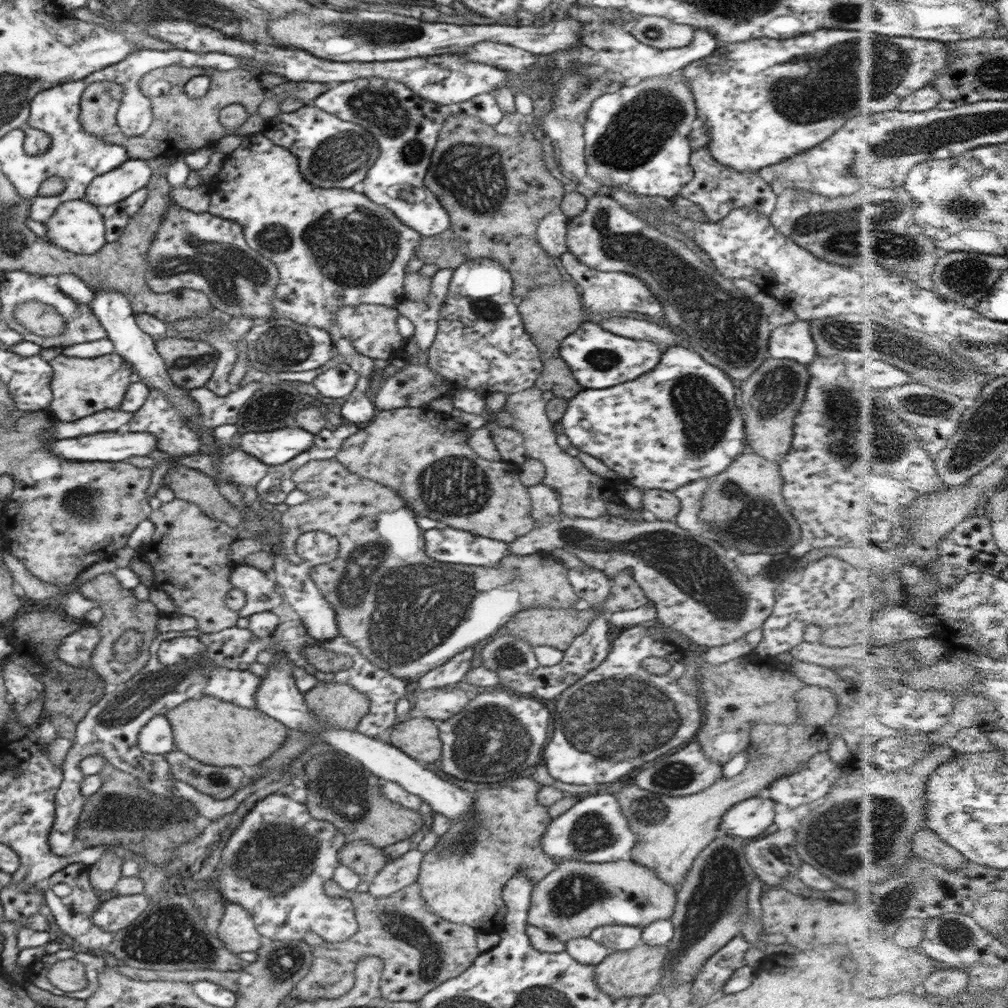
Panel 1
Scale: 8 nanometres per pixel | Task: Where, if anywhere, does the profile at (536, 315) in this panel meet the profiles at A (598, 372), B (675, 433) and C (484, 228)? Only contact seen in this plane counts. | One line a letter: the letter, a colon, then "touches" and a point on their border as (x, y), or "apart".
A: touches (564, 362)
B: touches (574, 394)
C: touches (537, 287)

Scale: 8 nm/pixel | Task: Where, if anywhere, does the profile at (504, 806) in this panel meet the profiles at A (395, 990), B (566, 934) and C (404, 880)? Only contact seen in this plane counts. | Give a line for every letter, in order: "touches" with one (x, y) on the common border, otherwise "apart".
A: touches (439, 917)
B: touches (545, 875)
C: touches (418, 867)

